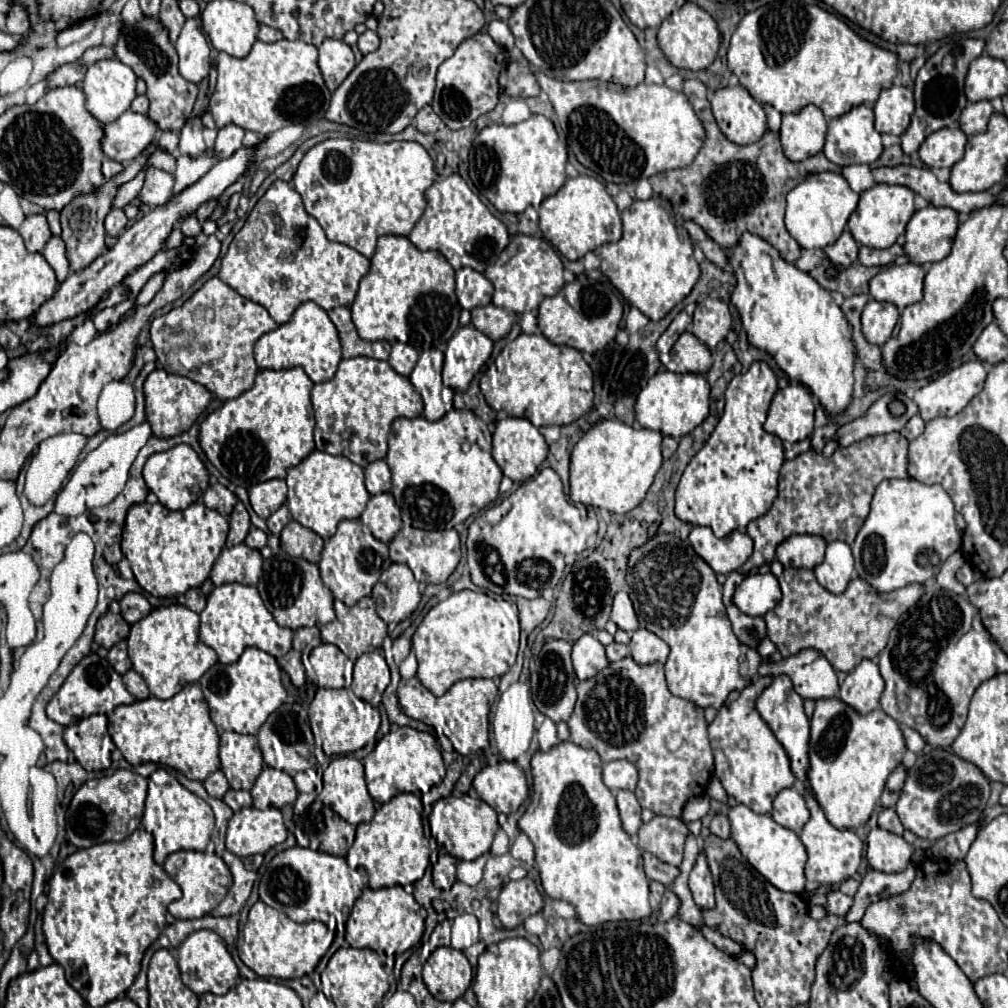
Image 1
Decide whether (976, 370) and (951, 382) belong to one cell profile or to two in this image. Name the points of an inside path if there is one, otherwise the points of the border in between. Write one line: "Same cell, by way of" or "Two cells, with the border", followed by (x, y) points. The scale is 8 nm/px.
Same cell, by way of (965, 381)

